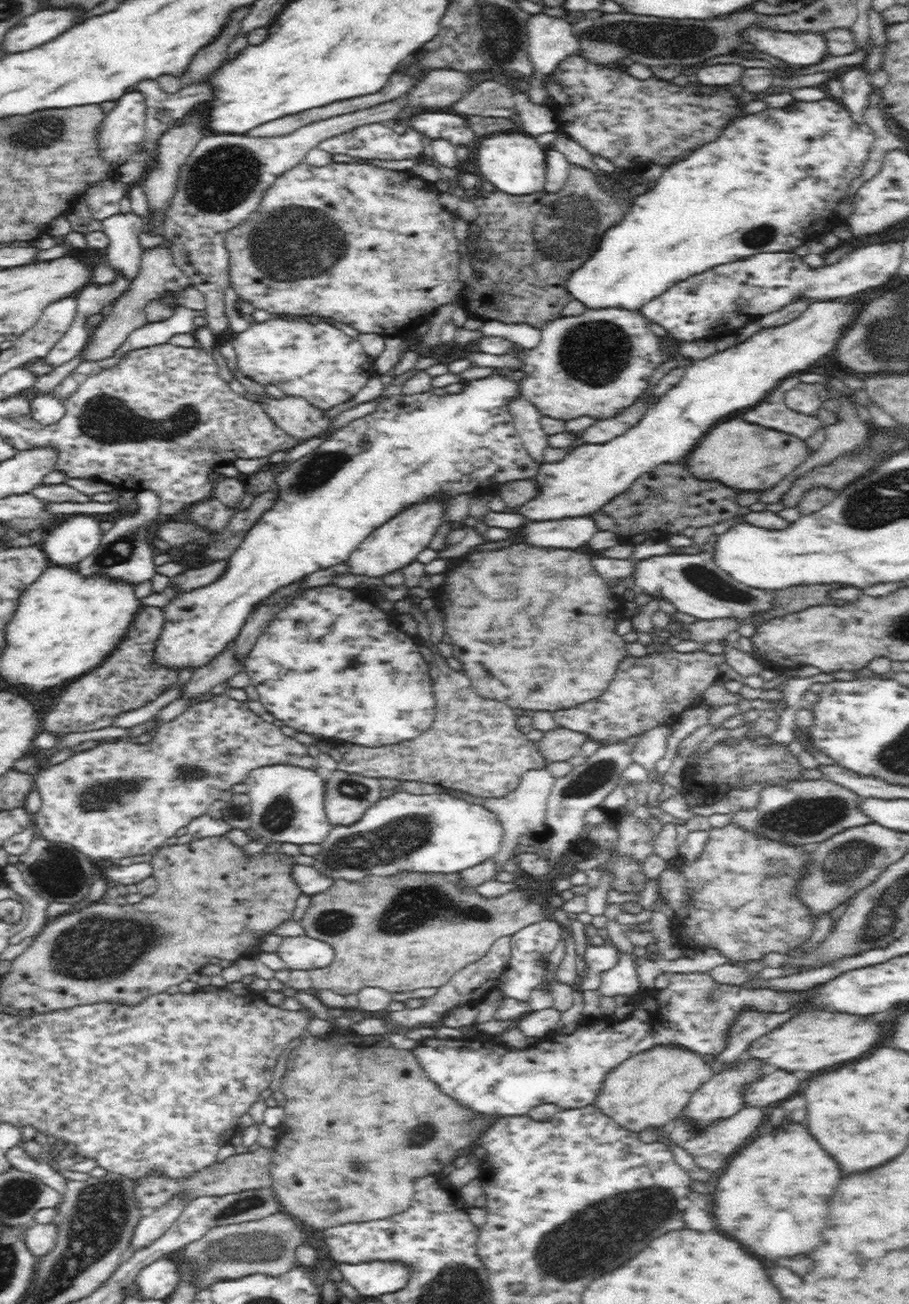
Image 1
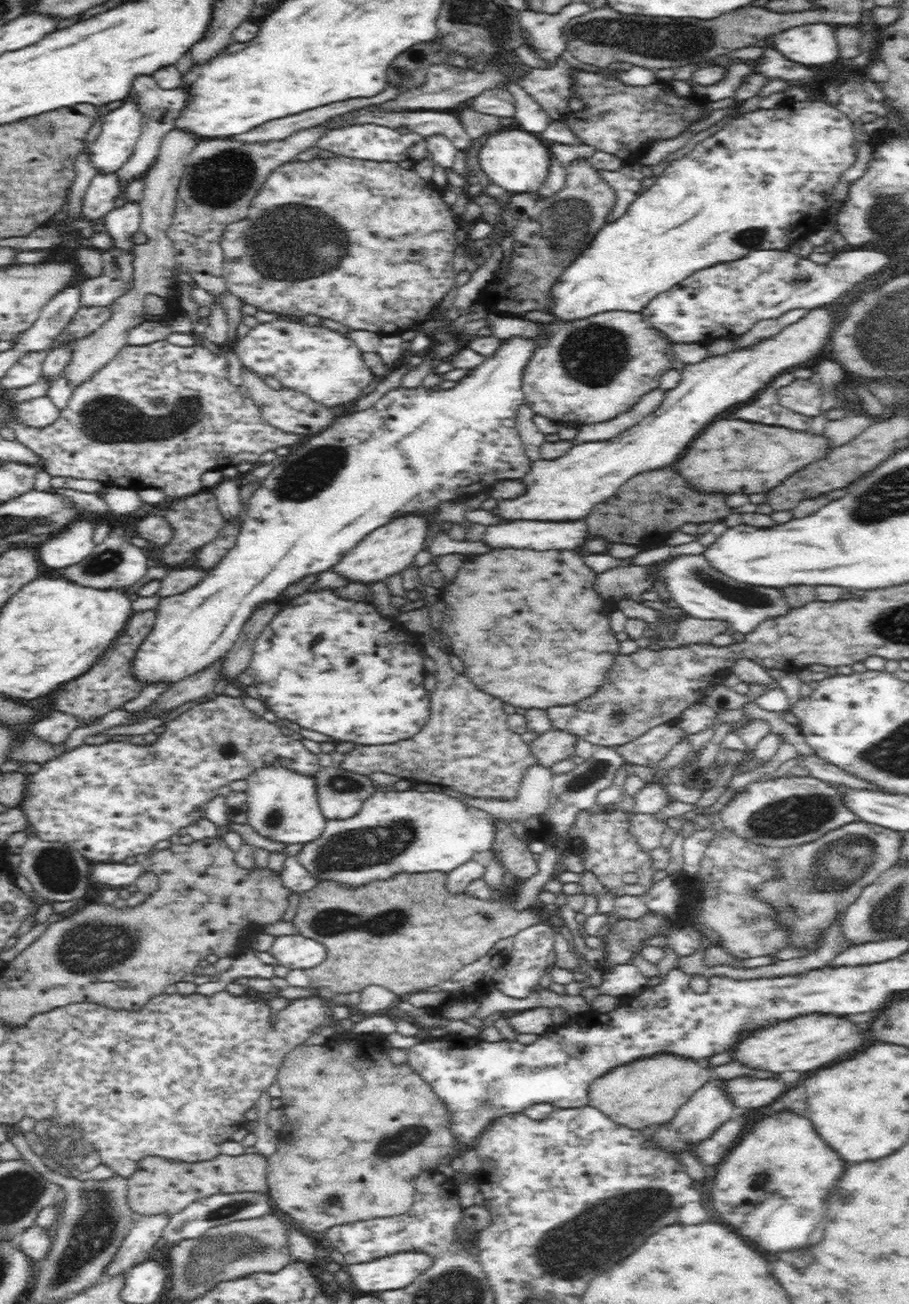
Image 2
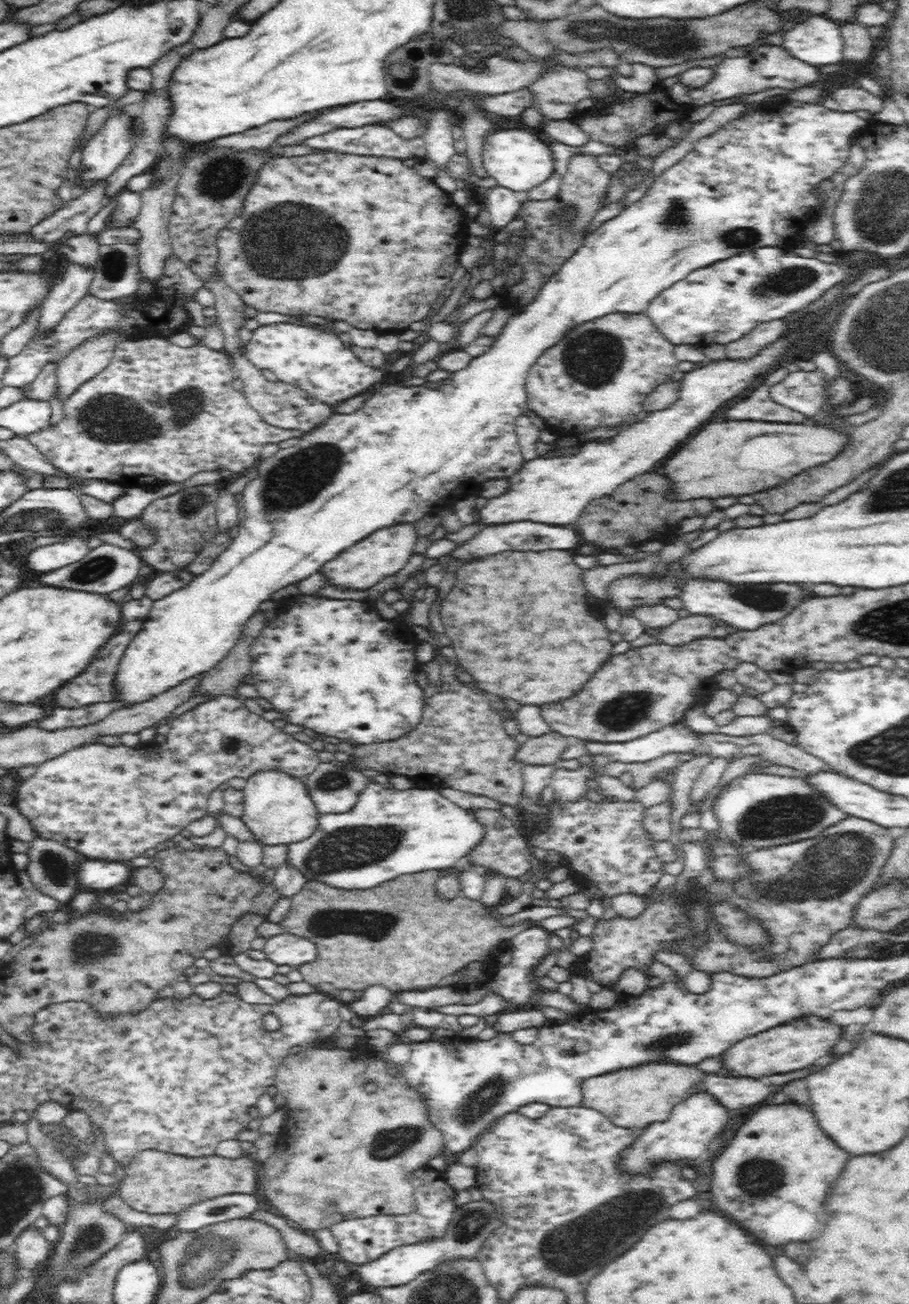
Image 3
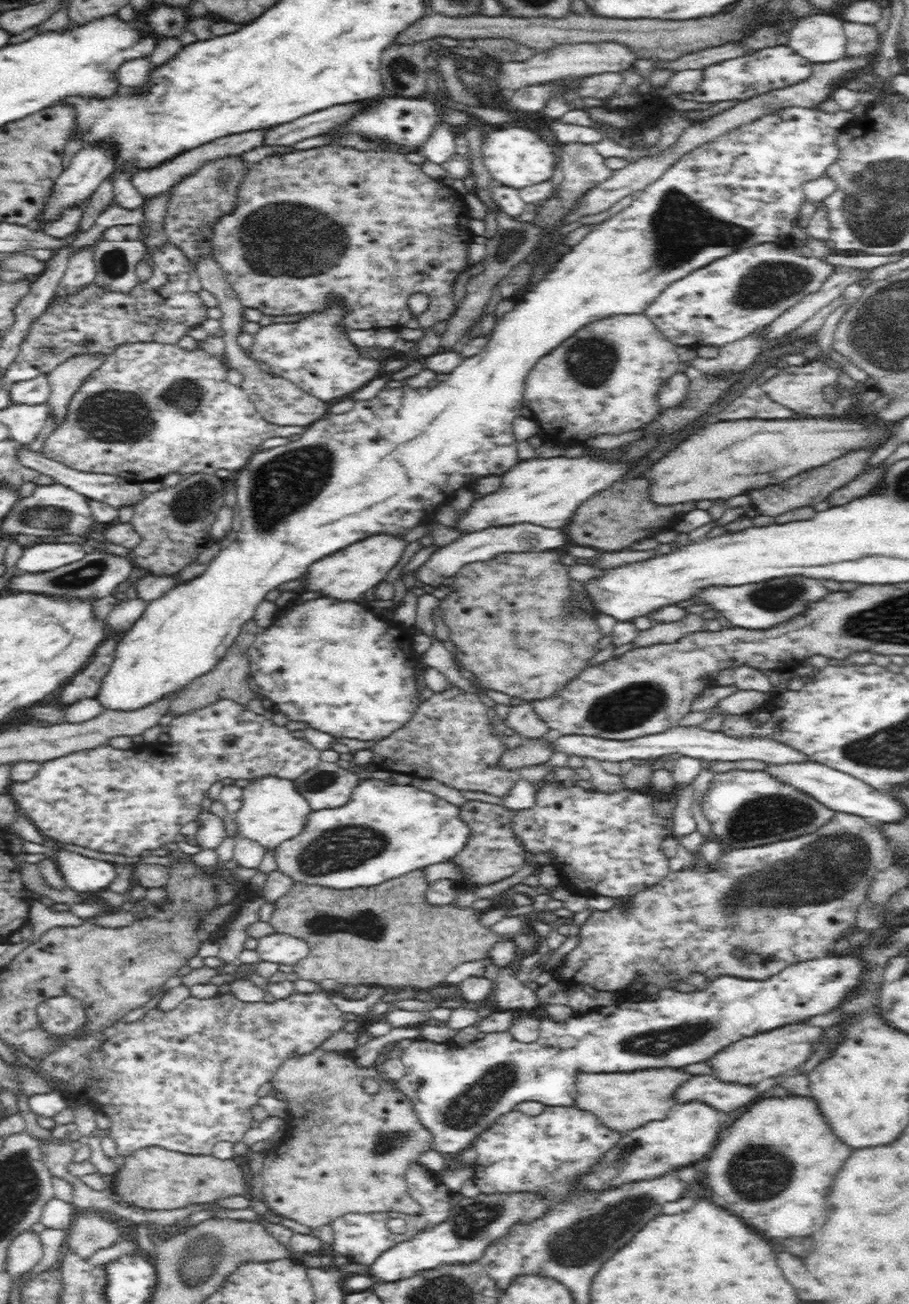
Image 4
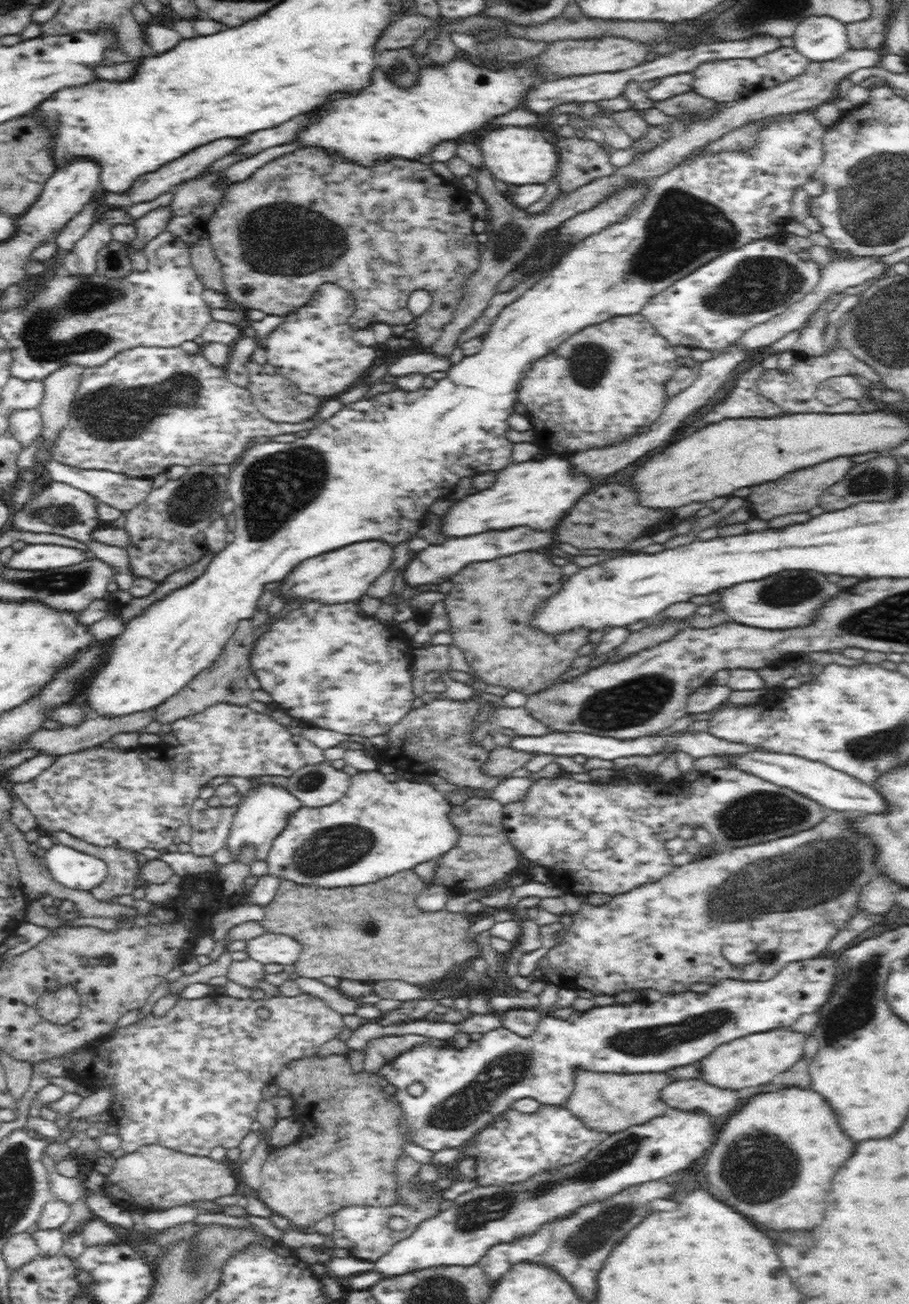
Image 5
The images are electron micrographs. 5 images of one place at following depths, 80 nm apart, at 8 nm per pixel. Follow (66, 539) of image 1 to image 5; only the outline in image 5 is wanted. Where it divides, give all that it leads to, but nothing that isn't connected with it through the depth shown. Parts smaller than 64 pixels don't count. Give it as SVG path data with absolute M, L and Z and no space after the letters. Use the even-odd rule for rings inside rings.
M27 544L6 566L18 571L48 571L54 568L68 567L68 564L80 564L86 560L85 553L78 548L57 544Z

